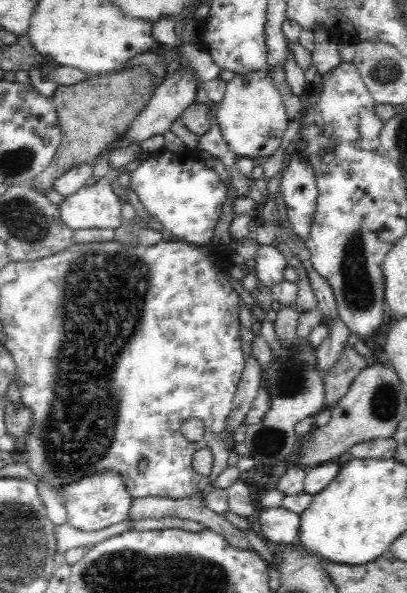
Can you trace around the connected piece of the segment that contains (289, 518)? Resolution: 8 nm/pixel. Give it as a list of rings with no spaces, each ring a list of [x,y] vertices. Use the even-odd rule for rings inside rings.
[[[284,506],[265,507],[259,511],[260,533],[275,544],[291,544],[299,532],[299,515]]]

